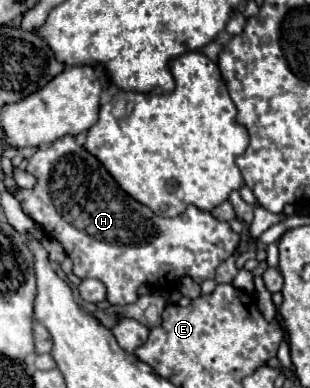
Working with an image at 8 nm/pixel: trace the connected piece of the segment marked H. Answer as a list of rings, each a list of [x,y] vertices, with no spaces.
[[[64,136],[50,146],[38,148],[36,154],[28,158],[26,172],[34,174],[38,182],[32,190],[20,190],[16,194],[22,210],[36,224],[40,224],[48,236],[56,238],[62,244],[62,248],[74,262],[74,274],[78,278],[96,278],[106,284],[108,302],[112,304],[136,302],[136,292],[142,284],[172,290],[178,286],[178,280],[182,276],[190,276],[196,282],[214,278],[216,268],[236,250],[236,244],[240,242],[240,236],[230,230],[228,222],[220,222],[208,212],[198,210],[196,206],[188,206],[186,212],[176,218],[156,216],[150,208],[128,196],[106,172],[106,168],[82,146],[78,146],[72,136]]]

